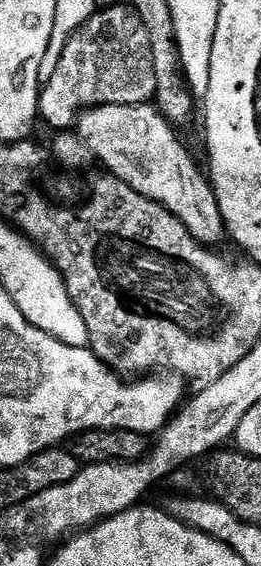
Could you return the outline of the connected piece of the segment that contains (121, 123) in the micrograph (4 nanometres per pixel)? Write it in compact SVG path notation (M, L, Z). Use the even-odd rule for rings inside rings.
M148 103L145 105L98 105L95 109L89 109L79 114L77 118L77 132L81 140L87 145L87 152L92 158L95 157L104 165L104 170L109 171L110 176L121 179L129 187L133 187L133 191L137 191L141 195L145 195L149 199L153 199L159 205L165 206L173 216L177 219L181 219L181 223L185 223L185 227L189 231L189 235L193 239L197 239L201 244L208 247L219 247L219 244L224 240L228 240L229 234L227 231L227 224L223 221L223 216L221 215L221 207L217 203L215 198L215 191L211 187L211 183L206 172L203 173L199 170L199 165L197 162L191 158L190 153L187 151L186 147L183 146L183 141L178 137L176 126L172 125L170 121L164 119L162 113L159 112L158 108L154 104Z

